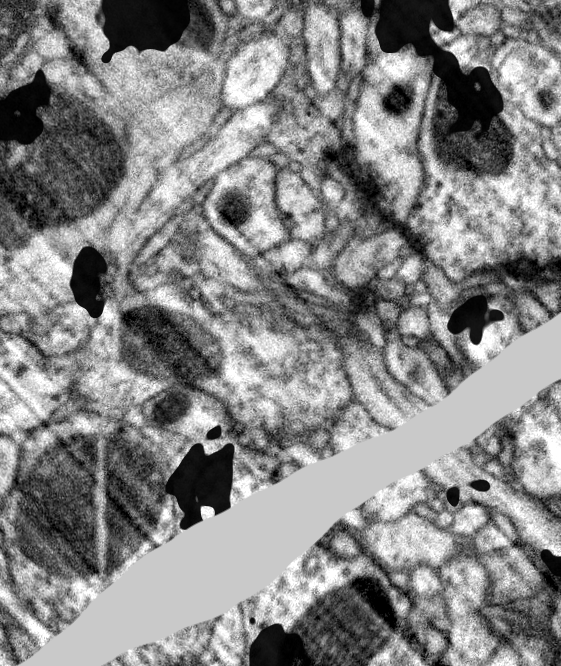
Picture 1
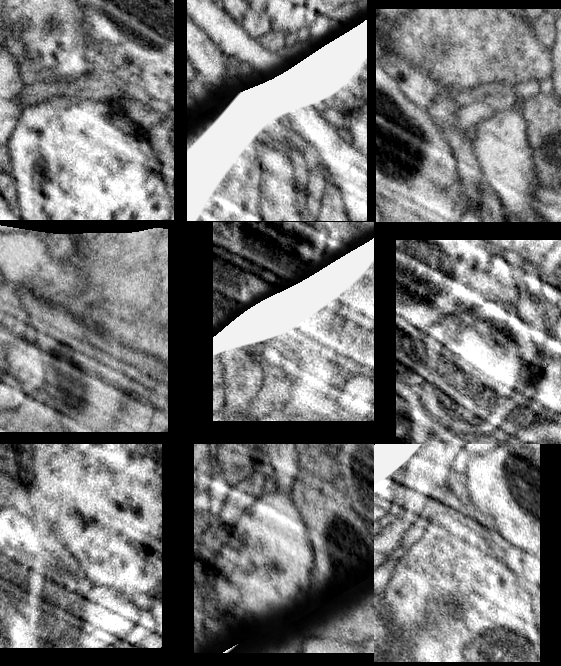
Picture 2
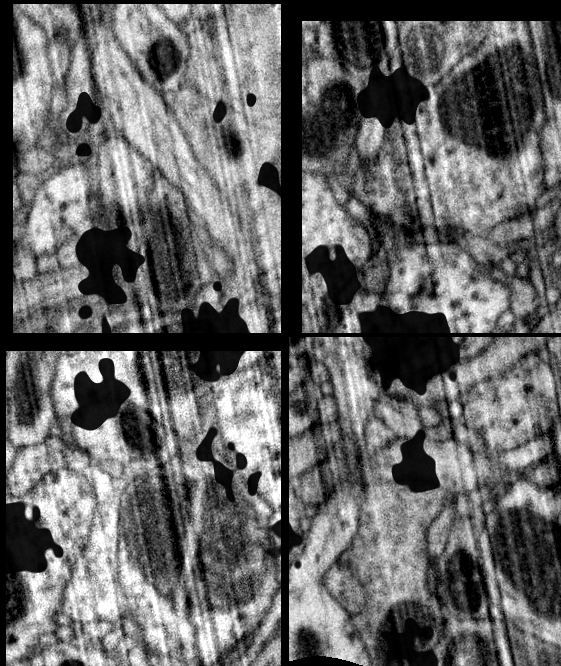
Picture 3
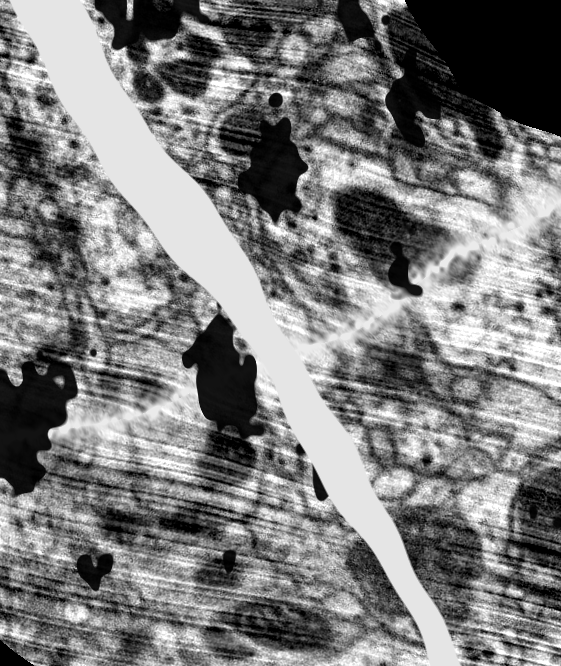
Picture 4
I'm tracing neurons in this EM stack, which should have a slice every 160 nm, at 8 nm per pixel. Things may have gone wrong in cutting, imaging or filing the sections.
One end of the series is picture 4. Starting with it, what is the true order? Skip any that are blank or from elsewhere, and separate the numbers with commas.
4, 2, 3, 1

